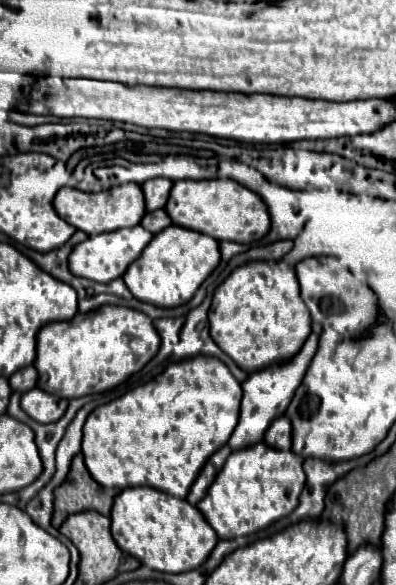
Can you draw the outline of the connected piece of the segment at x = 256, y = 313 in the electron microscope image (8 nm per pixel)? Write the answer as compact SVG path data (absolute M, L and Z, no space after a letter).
M257 260L235 268L215 290L209 326L215 344L245 372L289 362L311 334L311 316L299 296L295 268L283 260Z

